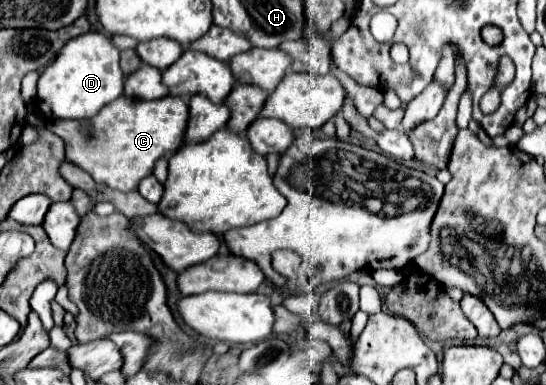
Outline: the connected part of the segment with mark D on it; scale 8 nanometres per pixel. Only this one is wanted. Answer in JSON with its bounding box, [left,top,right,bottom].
[38,33,124,119]

